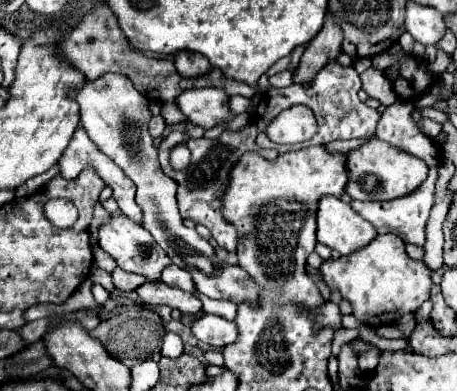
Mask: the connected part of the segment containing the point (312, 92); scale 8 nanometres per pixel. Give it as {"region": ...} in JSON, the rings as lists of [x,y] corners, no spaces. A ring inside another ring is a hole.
{"region":[[[330,61],[318,75],[316,79],[310,83],[310,87],[302,87],[302,85],[290,85],[290,87],[284,87],[284,89],[268,89],[264,93],[264,97],[260,99],[258,103],[258,109],[256,109],[256,125],[260,129],[258,133],[258,139],[256,139],[256,145],[262,147],[262,149],[278,149],[280,153],[286,153],[286,151],[294,151],[294,149],[304,149],[304,147],[312,147],[312,145],[326,145],[330,141],[336,141],[336,139],[354,139],[354,137],[372,137],[376,133],[376,125],[378,125],[378,119],[380,119],[380,113],[376,109],[370,109],[366,103],[362,103],[358,99],[358,91],[360,91],[360,77],[358,73],[354,71],[354,67],[342,67],[338,65],[338,61]],[[292,105],[306,105],[308,109],[312,109],[316,121],[318,121],[318,131],[316,135],[310,139],[310,141],[304,141],[304,143],[298,143],[298,145],[274,145],[264,129],[266,129],[266,121],[268,119],[274,119],[280,111],[292,107]]]}

